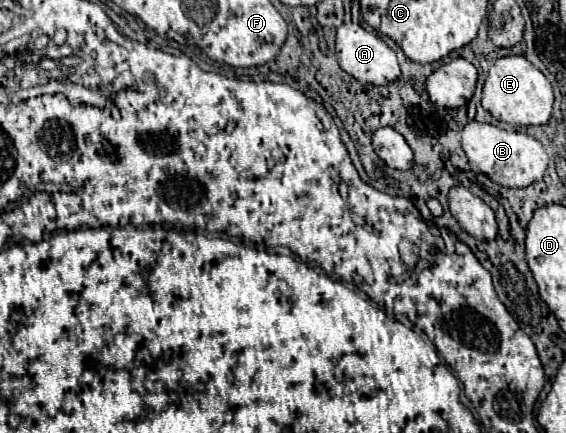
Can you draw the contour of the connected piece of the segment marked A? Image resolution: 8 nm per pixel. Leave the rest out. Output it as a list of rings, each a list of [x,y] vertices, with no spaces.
[[[342,23],[336,33],[336,57],[340,67],[360,83],[388,85],[400,77],[396,53],[376,35],[362,29],[358,23]]]

